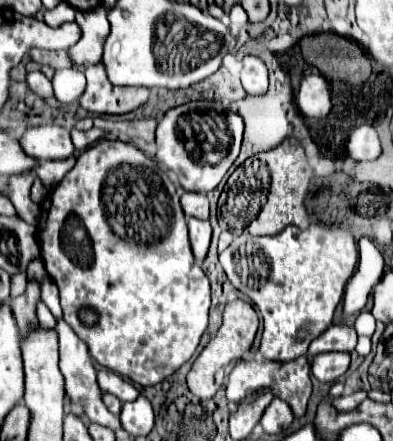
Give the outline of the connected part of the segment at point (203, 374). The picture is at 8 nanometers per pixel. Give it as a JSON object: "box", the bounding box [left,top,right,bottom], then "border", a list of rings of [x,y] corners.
{"box":[187,299,259,399],"border":[[[237,299],[237,301],[231,301],[225,305],[223,325],[219,327],[217,335],[207,343],[207,347],[201,351],[201,355],[195,359],[191,371],[187,373],[187,385],[195,397],[211,399],[217,393],[217,389],[223,385],[223,377],[225,377],[223,369],[229,365],[229,361],[241,359],[251,349],[257,327],[259,327],[259,317],[249,303]]]}

